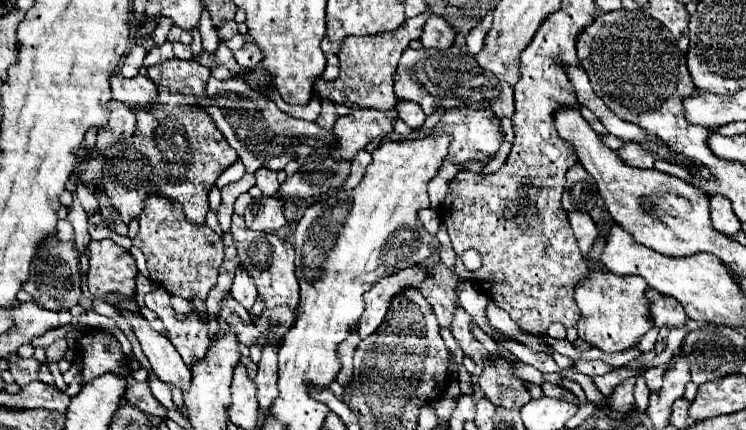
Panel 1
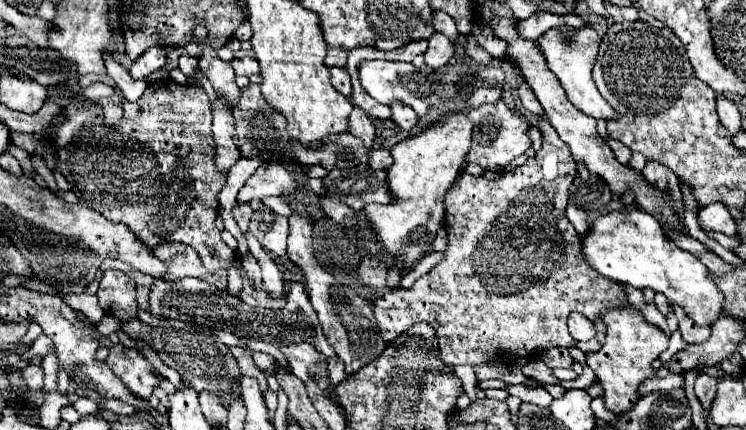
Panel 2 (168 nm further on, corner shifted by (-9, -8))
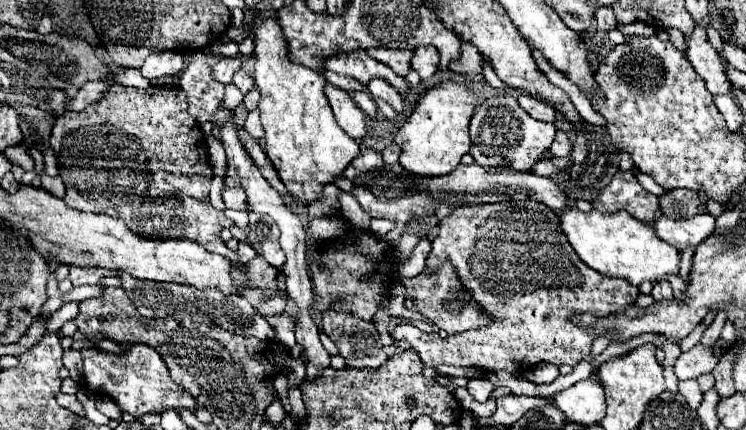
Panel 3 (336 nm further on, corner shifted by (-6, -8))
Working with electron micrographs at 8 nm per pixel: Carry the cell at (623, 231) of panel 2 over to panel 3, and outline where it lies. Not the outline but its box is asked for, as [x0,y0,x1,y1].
[560,208,680,286]

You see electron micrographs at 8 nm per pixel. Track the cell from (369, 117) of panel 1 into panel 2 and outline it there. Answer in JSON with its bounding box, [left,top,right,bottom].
[349,106,373,148]

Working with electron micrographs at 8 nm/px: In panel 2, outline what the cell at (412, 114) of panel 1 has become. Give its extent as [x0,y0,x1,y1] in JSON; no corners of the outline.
[389,102,417,130]

